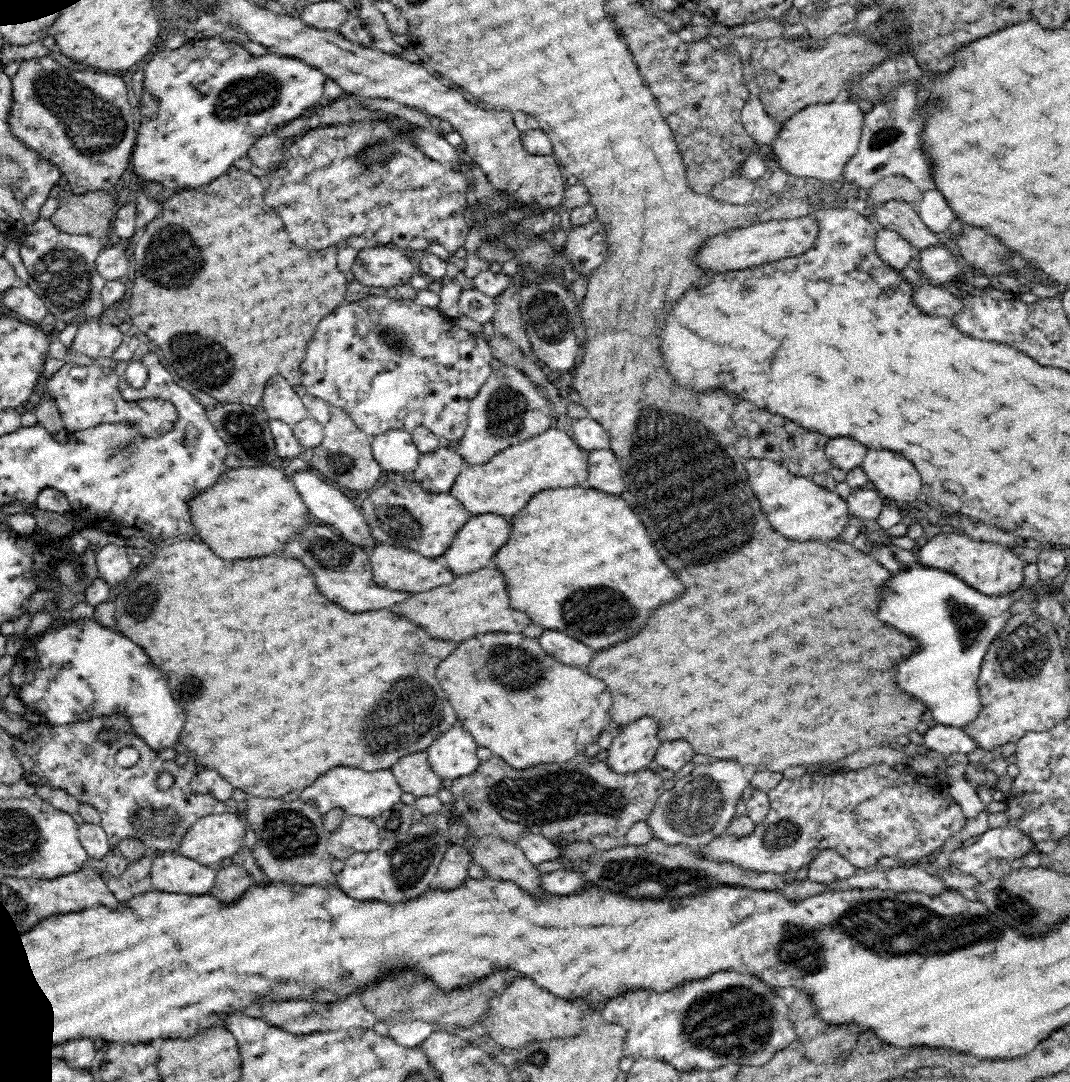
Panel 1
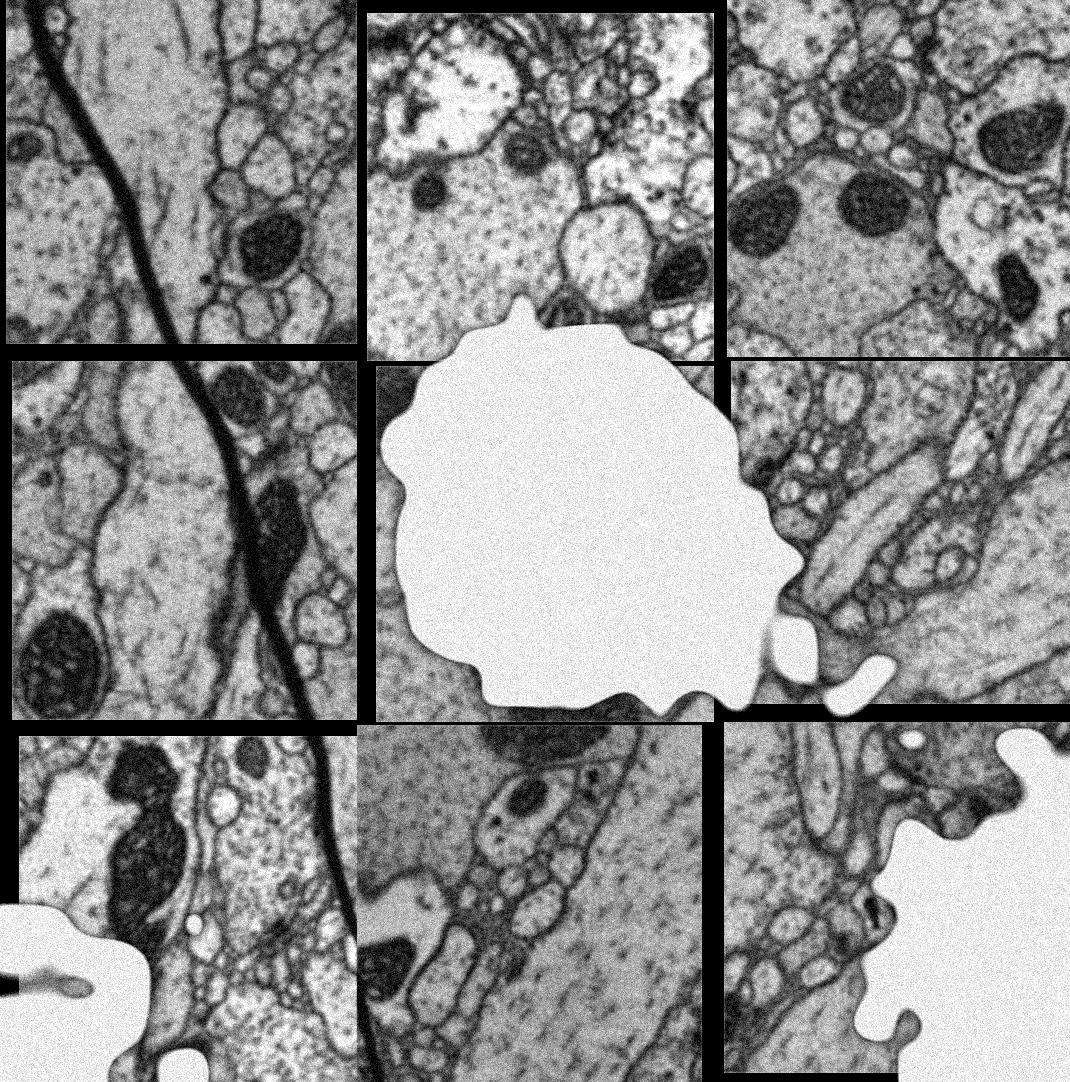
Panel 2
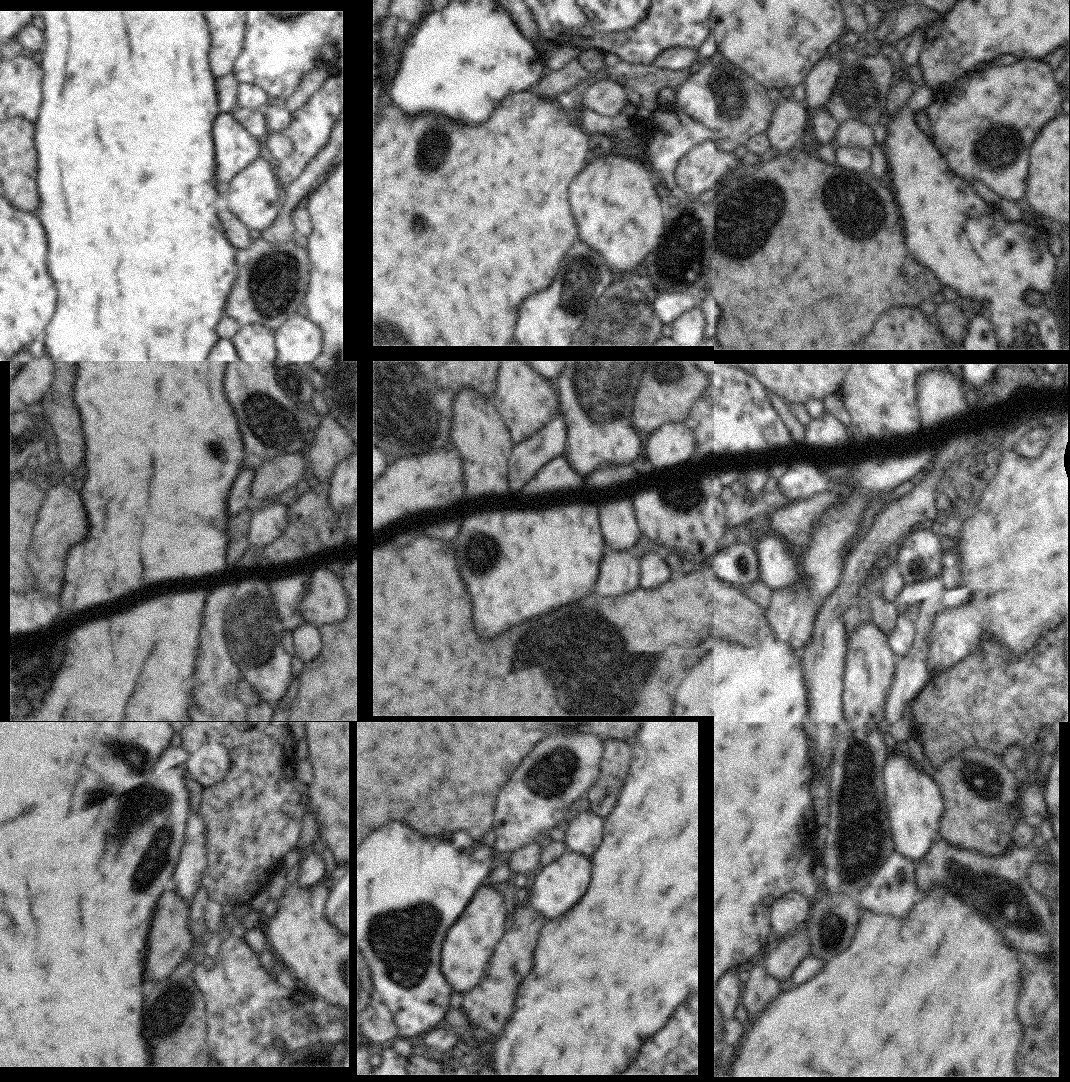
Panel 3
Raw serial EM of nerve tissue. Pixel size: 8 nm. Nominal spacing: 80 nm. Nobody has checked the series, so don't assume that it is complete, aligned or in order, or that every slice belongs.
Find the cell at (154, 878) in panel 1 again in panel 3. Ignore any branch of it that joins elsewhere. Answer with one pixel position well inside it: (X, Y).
(235, 149)

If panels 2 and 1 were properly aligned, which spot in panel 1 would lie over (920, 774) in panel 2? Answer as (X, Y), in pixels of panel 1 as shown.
(733, 140)

